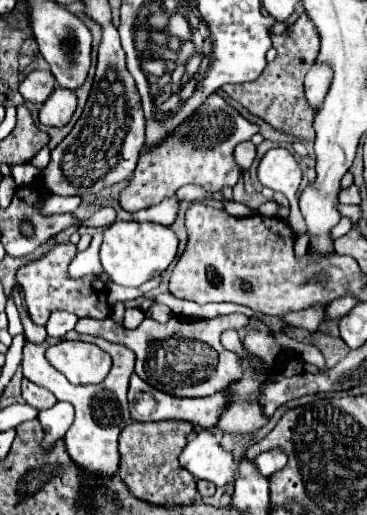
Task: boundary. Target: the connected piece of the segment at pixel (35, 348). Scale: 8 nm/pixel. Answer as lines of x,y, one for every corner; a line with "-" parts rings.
69,331
65,335
65,341
95,343
105,353
109,353
111,359
113,359
113,367
111,367
109,375
99,385
71,385
67,381
67,377
61,375
61,373
57,373
57,369
53,369
49,365
49,361
45,359
45,349
49,345
55,345
53,337
47,337
43,345
33,345
33,343
25,341
21,367
23,367
25,379
29,379
31,383
37,383
41,387
47,387
49,391
53,391
53,395
59,401
67,401
67,403
73,405
73,409
75,409
75,421
73,421
71,429
65,435
65,449
67,449
69,457
85,473
85,485
93,487
101,477
111,477
119,469
117,439
119,439
121,429
131,421
131,413
129,413
129,405
127,405
127,385
129,385
129,377
133,373
135,355
125,345
105,341
105,339
100,337
91,337
91,335
79,335
77,331

